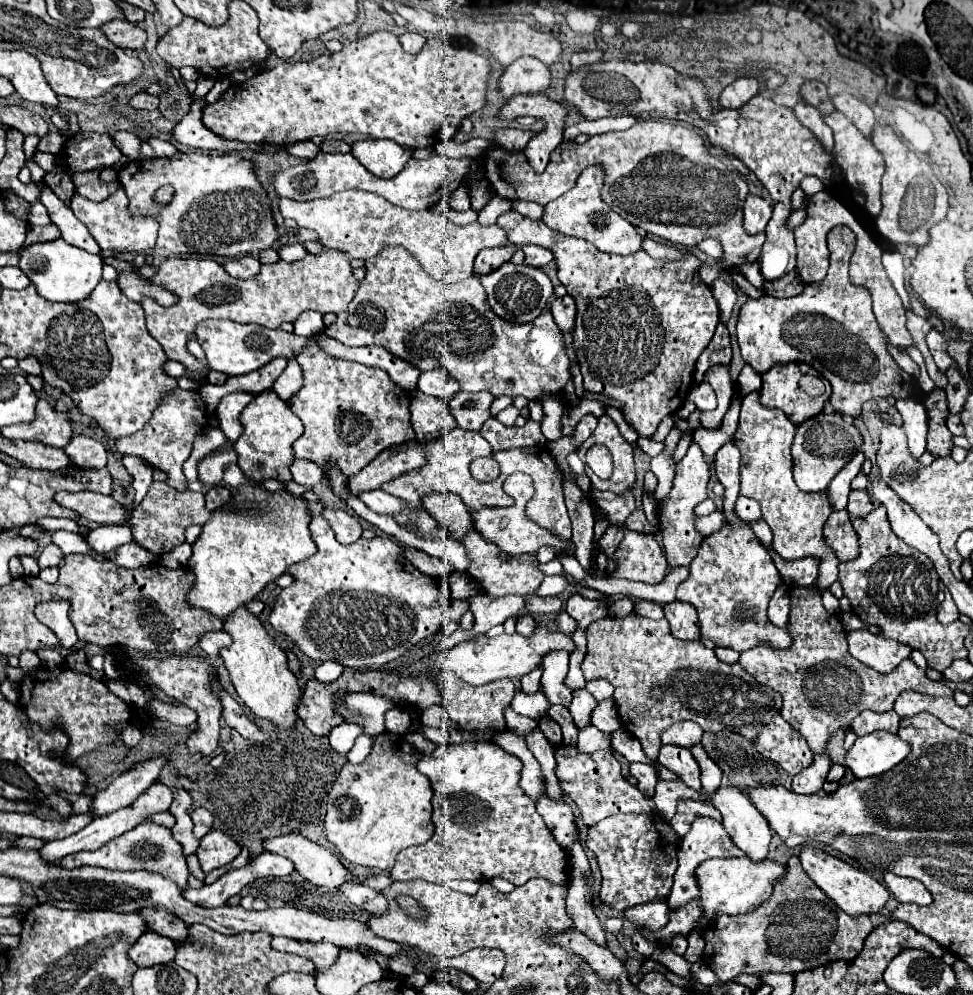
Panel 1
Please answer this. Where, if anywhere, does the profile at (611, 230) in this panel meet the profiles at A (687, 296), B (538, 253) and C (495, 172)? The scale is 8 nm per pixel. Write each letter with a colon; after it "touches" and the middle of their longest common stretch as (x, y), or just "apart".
A: touches (587, 240)
B: apart
C: touches (600, 197)

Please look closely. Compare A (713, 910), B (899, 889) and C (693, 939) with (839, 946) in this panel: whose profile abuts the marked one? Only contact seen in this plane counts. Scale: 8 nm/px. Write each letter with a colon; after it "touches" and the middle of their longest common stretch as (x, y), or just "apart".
A: touches (759, 905)
B: apart
C: touches (703, 945)

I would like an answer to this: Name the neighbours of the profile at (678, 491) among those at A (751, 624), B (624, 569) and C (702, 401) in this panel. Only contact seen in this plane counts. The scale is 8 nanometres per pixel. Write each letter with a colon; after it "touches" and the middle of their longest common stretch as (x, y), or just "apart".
A: touches (695, 553)
B: touches (664, 552)
C: apart

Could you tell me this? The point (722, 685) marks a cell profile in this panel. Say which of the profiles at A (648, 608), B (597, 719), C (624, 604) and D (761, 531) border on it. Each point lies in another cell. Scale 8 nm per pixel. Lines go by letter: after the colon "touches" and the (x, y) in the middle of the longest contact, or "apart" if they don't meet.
A: touches (647, 617)
B: touches (617, 711)
C: touches (622, 616)
D: apart

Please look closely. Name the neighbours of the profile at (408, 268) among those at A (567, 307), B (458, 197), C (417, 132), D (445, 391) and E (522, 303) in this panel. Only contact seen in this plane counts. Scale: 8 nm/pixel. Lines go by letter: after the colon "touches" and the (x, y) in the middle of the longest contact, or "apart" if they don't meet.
A: touches (554, 320)
B: apart
C: apart
D: touches (448, 371)
E: touches (499, 316)

